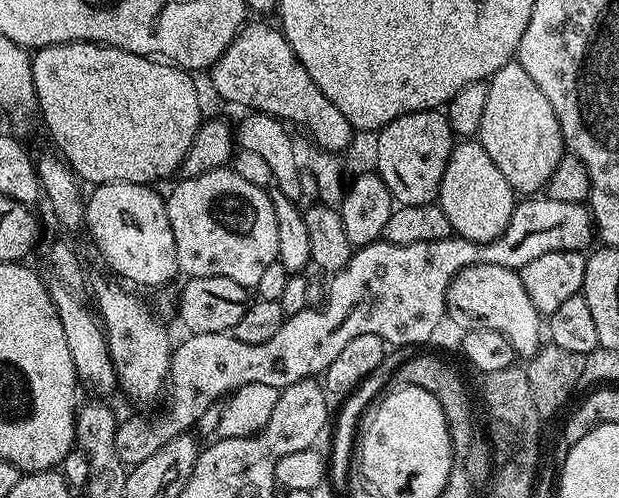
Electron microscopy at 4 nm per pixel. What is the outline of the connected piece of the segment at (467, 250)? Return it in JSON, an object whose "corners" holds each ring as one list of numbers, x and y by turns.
{"corners":[[534,195,529,199,522,199,515,204,512,211,512,219,508,219,508,227,504,227,504,231,500,237,492,239,488,243,483,245,477,245,474,241,469,241,463,237,457,235,451,235,440,239,439,241,429,241,428,243,408,243,407,245,397,245,396,243,388,243,384,239,374,241,371,245,364,245,355,248,354,254,350,257,350,262,340,270,340,272,333,274,329,278,330,286,326,289,326,298,322,301,322,306,319,309,315,307,307,307,304,311,300,311,296,315,286,317,282,322,280,331,276,331,276,335,272,335,272,339,268,339,268,343,256,343,255,345,249,345,248,343,240,343,240,339,236,339,233,332,214,333,214,334,198,334,190,333,186,338,187,341,182,341,173,346,170,355,170,376,168,378,168,392,165,394,164,402,166,406,155,415,154,418,150,417,130,417,125,422,124,420,119,424,116,431,116,439,114,440,114,446,116,447,116,455,120,455,127,467,133,467,140,463,143,463,150,455,154,455,158,448,164,447,172,438,185,434,187,431,193,430,198,424,200,415,204,415,204,411,208,411,208,407,217,402,219,399,225,398,227,395,234,392,234,390,244,387,248,383,264,383,268,387,276,387,277,389,287,389,292,383,300,383,301,381,309,381,317,378,319,375,325,374,326,369,332,363,332,359,336,359,336,355,340,355,341,349,344,348,344,343,348,343,348,339,356,339,356,335,376,335,382,341,386,342,390,347,422,347,426,340,433,335,438,329,438,324,444,321,446,317,446,292,448,287,452,283,452,279,456,276,461,269,468,267,469,265,503,265,506,269,512,269,520,271,528,263,532,263,532,259,540,259,540,255,548,255,552,251,582,251,587,247,586,244,591,240,595,240,596,230,594,227,594,219,590,216,590,210,585,204,577,205,576,203,560,203,556,199,545,195]]}

